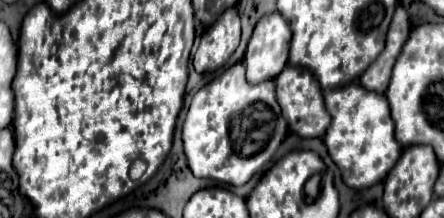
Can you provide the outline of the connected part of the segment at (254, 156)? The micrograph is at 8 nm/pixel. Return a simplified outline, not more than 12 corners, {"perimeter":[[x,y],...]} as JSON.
{"perimeter":[[236,62],[192,96],[194,176],[242,186],[286,132],[274,80]]}

